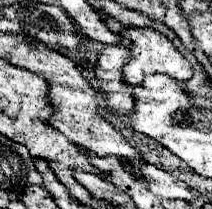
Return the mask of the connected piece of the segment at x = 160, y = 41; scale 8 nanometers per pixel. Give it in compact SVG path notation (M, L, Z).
M129 28L125 32L121 32L125 38L129 38L133 44L131 44L131 60L125 64L123 68L123 76L125 76L125 82L131 84L131 86L139 86L141 80L147 76L147 74L155 74L155 72L161 72L161 74L169 74L169 76L175 76L175 80L189 80L193 78L193 66L189 64L189 60L173 46L173 42L163 36L161 32L153 30L153 28Z

